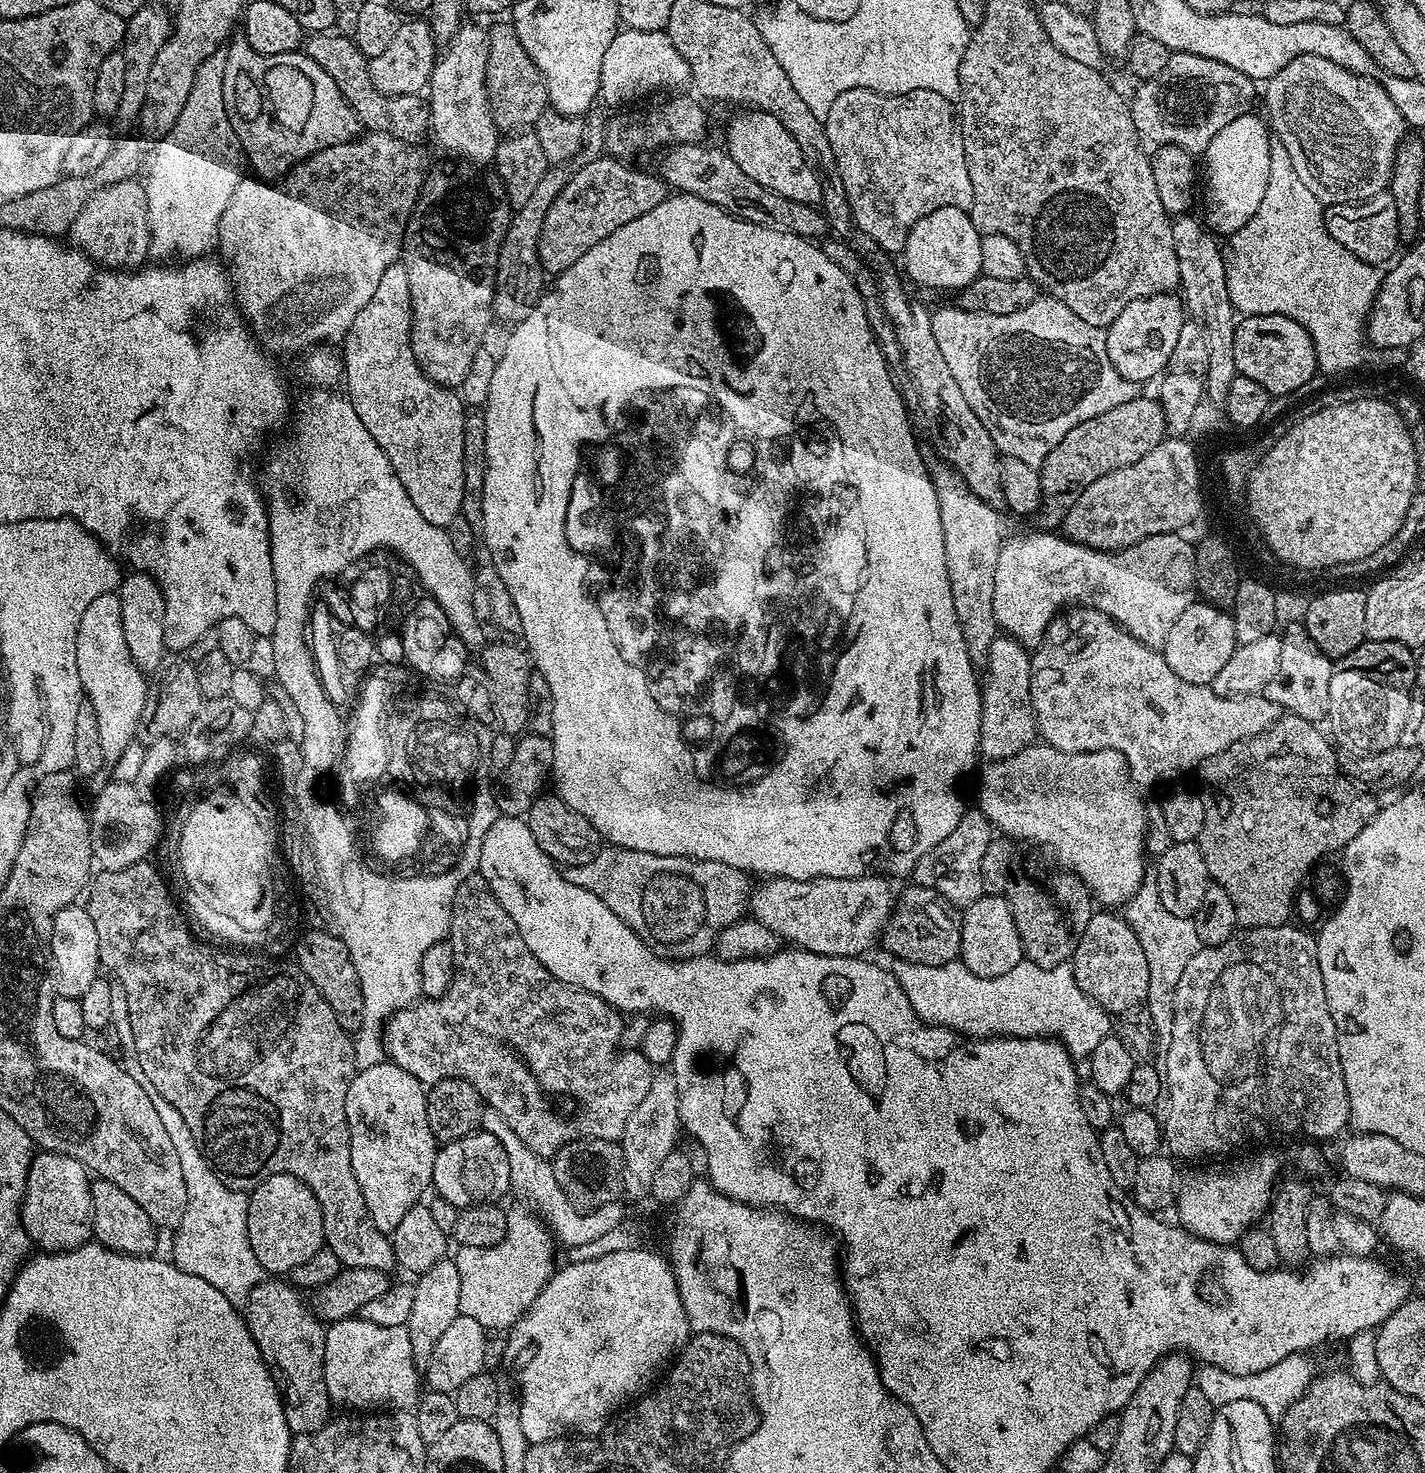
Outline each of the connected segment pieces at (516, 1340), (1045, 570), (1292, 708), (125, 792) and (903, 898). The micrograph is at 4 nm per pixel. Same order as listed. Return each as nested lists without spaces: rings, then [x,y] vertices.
[[[641,1246],[605,1254],[600,1258],[591,1259],[590,1262],[565,1263],[565,1268],[557,1267],[553,1271],[551,1278],[546,1282],[546,1286],[542,1286],[538,1298],[534,1298],[534,1302],[525,1310],[524,1317],[517,1324],[512,1325],[507,1336],[509,1335],[509,1342],[517,1348],[517,1377],[515,1376],[515,1379],[518,1381],[518,1395],[520,1409],[522,1410],[522,1434],[526,1434],[529,1444],[537,1444],[547,1440],[559,1440],[569,1434],[579,1434],[581,1437],[586,1437],[603,1432],[609,1421],[625,1405],[635,1401],[657,1379],[656,1371],[660,1367],[663,1369],[679,1353],[680,1349],[688,1343],[690,1339],[688,1315],[682,1304],[682,1298],[678,1294],[678,1286],[672,1273],[672,1265],[663,1255],[661,1256],[656,1252],[651,1252],[648,1246]]]
[[[1035,530],[1029,536],[1005,539],[998,554],[998,570],[994,570],[994,618],[997,629],[1003,630],[1025,646],[1035,646],[1044,637],[1052,619],[1069,606],[1096,608],[1115,620],[1138,642],[1157,650],[1163,649],[1174,621],[1182,610],[1197,599],[1196,549],[1183,540],[1183,535],[1167,532],[1146,538],[1129,548],[1103,552],[1069,540],[1052,530]]]
[[[1296,622],[1282,632],[1278,670],[1270,683],[1264,687],[1262,695],[1277,704],[1285,713],[1301,716],[1313,722],[1323,721],[1330,706],[1330,678],[1333,667],[1333,657],[1318,650],[1303,623]]]
[[[111,782],[96,796],[92,808],[88,812],[88,825],[90,826],[90,846],[92,847],[93,861],[103,871],[122,870],[126,866],[134,866],[139,860],[148,860],[151,852],[155,850],[160,840],[160,812],[151,803],[149,797],[143,796],[136,789],[135,784],[122,784]]]
[[[912,882],[904,893],[899,893],[892,910],[892,919],[884,927],[882,933],[882,948],[897,960],[906,962],[918,962],[918,966],[942,966],[953,963],[960,955],[960,921],[957,913],[947,900],[941,898],[934,890],[926,886]]]

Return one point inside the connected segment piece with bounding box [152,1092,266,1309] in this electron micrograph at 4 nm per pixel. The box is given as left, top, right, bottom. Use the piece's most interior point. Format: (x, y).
(211, 1242)

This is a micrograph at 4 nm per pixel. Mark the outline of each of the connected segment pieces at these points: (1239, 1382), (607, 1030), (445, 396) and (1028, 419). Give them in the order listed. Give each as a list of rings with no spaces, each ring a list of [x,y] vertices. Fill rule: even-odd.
[[[1308,1354],[1287,1356],[1282,1358],[1282,1362],[1274,1362],[1274,1366],[1258,1374],[1242,1374],[1241,1376],[1227,1372],[1224,1368],[1216,1368],[1213,1364],[1206,1364],[1199,1369],[1194,1384],[1202,1390],[1202,1394],[1206,1394],[1206,1398],[1210,1398],[1213,1406],[1249,1400],[1258,1402],[1258,1406],[1267,1408],[1269,1416],[1280,1418],[1283,1417],[1284,1411],[1302,1396],[1316,1379],[1318,1369],[1316,1369],[1315,1362],[1311,1360],[1312,1358]]]
[[[479,874],[466,878],[466,882],[458,886],[458,894],[454,894],[452,903],[452,925],[448,927],[448,936],[454,946],[454,966],[456,967],[454,978],[446,994],[433,1000],[417,999],[407,1008],[397,1010],[389,1018],[384,1026],[384,1051],[387,1059],[397,1064],[402,1070],[406,1070],[406,1074],[414,1074],[414,1078],[418,1078],[425,1086],[431,1086],[443,1080],[470,1082],[470,1086],[478,1090],[485,1105],[493,1108],[498,1114],[502,1114],[502,1118],[506,1118],[506,1126],[510,1126],[510,1130],[514,1130],[514,1134],[518,1134],[518,1138],[522,1138],[522,1142],[526,1142],[526,1146],[530,1146],[530,1150],[534,1150],[539,1156],[551,1158],[558,1150],[562,1150],[562,1146],[575,1140],[619,1141],[621,1134],[626,1130],[626,1121],[630,1119],[630,1114],[634,1114],[634,1109],[650,1091],[650,1082],[654,1075],[653,1064],[643,1056],[640,1050],[618,1050],[620,1035],[625,1025],[621,1013],[600,996],[554,978],[554,974],[550,974],[550,970],[546,970],[546,966],[542,966],[542,962],[538,962],[538,958],[530,954],[530,946],[522,942],[522,934],[518,934],[518,926],[514,926],[514,918],[510,918],[510,914],[502,910],[502,902],[494,898],[494,890],[490,890],[486,878],[482,878]]]
[[[403,263],[392,264],[386,270],[386,274],[382,274],[382,282],[378,282],[378,290],[374,290],[374,298],[370,298],[370,302],[366,302],[366,306],[362,306],[361,312],[354,318],[350,330],[343,338],[342,347],[344,347],[344,352],[342,351],[342,376],[345,381],[348,379],[346,395],[351,400],[354,410],[358,410],[358,418],[362,418],[362,426],[366,426],[366,430],[370,430],[370,438],[374,438],[374,442],[378,442],[378,446],[382,446],[386,458],[390,458],[390,466],[394,466],[394,474],[398,474],[398,482],[402,482],[402,486],[406,486],[406,494],[410,498],[410,502],[414,502],[414,506],[418,506],[418,514],[422,514],[422,518],[426,518],[426,522],[430,522],[430,526],[447,529],[448,524],[454,522],[454,518],[460,515],[460,507],[462,506],[462,494],[464,493],[464,455],[462,454],[462,446],[464,445],[466,407],[464,408],[463,402],[460,401],[461,393],[459,391],[443,388],[434,382],[430,382],[430,378],[426,378],[426,374],[422,374],[422,370],[414,358],[410,281]]]
[[[1053,296],[1037,298],[1030,306],[1009,316],[963,312],[955,306],[935,309],[932,329],[934,342],[938,342],[950,374],[954,374],[966,402],[970,402],[970,410],[978,414],[997,449],[1018,462],[1043,464],[1046,454],[1050,454],[1078,422],[1098,418],[1098,414],[1106,414],[1106,410],[1114,410],[1114,406],[1122,406],[1122,402],[1130,402],[1138,395],[1138,385],[1122,378],[1106,354],[1105,329],[1082,322],[1070,306]]]

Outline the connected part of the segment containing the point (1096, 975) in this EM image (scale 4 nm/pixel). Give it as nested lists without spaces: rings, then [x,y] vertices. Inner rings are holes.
[[[1093,911],[1090,922],[1086,922],[1086,930],[1082,930],[1082,938],[1078,938],[1078,946],[1070,963],[1081,990],[1098,1002],[1098,1006],[1110,1014],[1117,1014],[1132,1012],[1145,1003],[1149,989],[1149,967],[1146,966],[1146,955],[1142,952],[1138,934],[1127,924],[1123,915],[1116,913],[1115,916],[1112,912],[1115,911]]]

